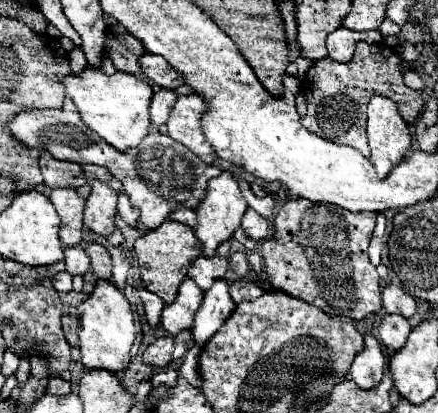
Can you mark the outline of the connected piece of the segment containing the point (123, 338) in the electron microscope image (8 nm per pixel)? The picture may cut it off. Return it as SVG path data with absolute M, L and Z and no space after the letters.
M99 280L93 294L79 304L79 350L81 362L87 370L109 370L119 374L127 370L131 360L131 346L135 340L135 324L127 298L111 282Z

